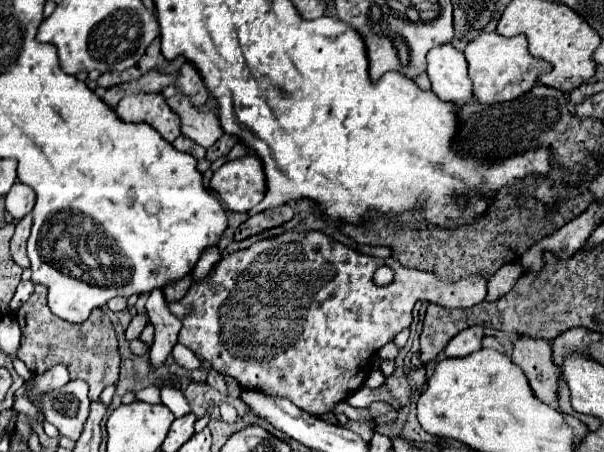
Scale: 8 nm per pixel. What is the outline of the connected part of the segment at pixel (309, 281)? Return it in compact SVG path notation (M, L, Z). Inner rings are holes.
M305 230L263 238L247 250L223 256L203 280L191 284L181 300L167 302L167 306L171 314L183 322L179 344L185 344L195 354L205 358L217 372L235 378L247 390L261 390L267 396L287 398L301 410L323 416L333 410L335 402L345 400L365 382L371 372L371 356L411 324L411 312L417 300L439 304L441 298L449 298L441 300L441 304L469 308L483 302L485 296L487 278L469 276L457 282L437 278L435 272L397 264L397 258L393 256L367 256L333 240L321 230ZM381 264L395 270L395 280L383 288L373 282L373 274ZM191 306L193 312L187 316L187 308Z

